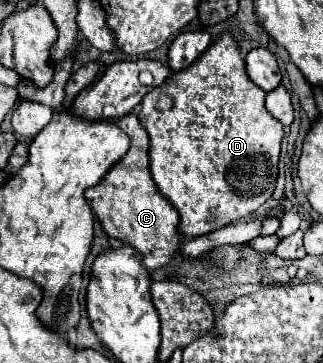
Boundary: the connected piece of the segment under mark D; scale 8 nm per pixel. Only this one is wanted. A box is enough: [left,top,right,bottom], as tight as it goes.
[139,33,283,237]

